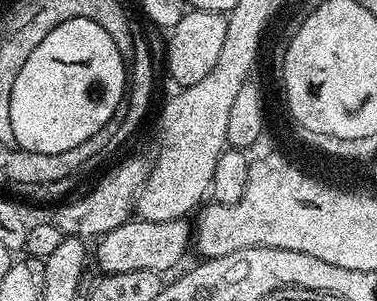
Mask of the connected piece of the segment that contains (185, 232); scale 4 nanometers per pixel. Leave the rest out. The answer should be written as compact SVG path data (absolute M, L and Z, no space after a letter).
M133 217L128 222L118 225L110 233L99 236L96 247L96 263L105 275L116 273L134 273L135 270L165 273L187 251L194 239L194 227L187 218L171 219L170 221L146 221Z

